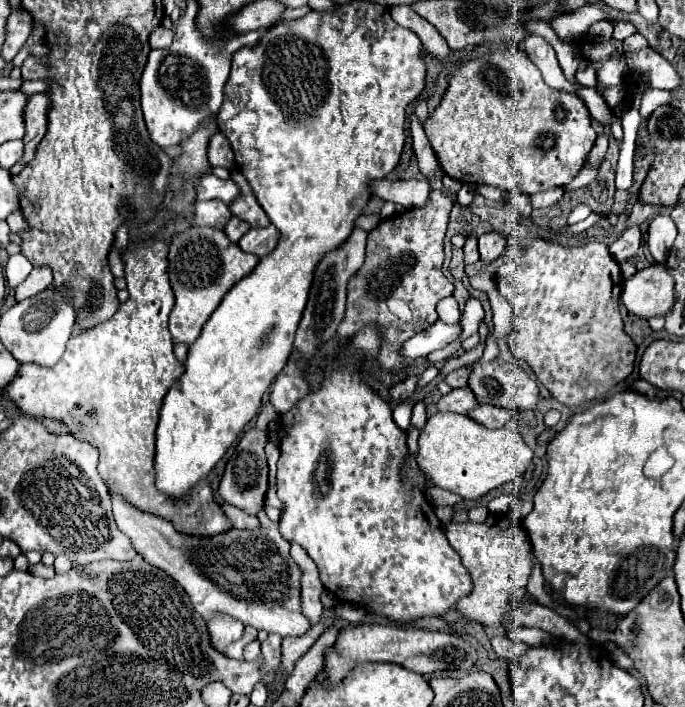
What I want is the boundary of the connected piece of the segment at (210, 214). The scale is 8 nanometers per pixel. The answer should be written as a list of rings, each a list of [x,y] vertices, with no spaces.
[[[208,200],[208,202],[198,202],[194,206],[194,224],[196,226],[210,226],[210,228],[224,228],[226,222],[232,218],[230,210],[226,204],[220,200]]]

